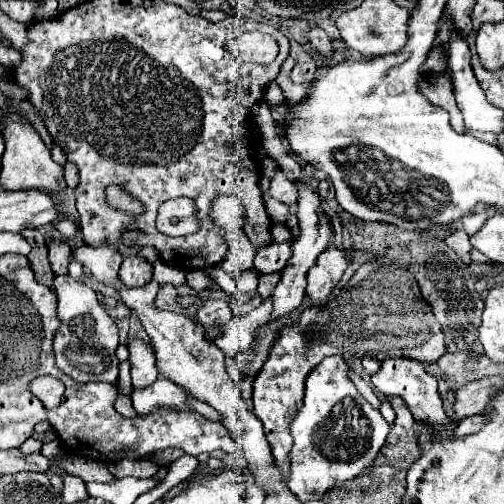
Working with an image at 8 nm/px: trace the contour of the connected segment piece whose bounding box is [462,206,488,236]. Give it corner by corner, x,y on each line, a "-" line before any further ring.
478,206
478,208
474,210
472,216
466,216
466,220
462,220
462,222
464,222
464,230
466,230
466,234
472,236
474,232
478,232
478,228
482,228
482,224
486,222
486,218
488,218
488,210
486,210
486,206

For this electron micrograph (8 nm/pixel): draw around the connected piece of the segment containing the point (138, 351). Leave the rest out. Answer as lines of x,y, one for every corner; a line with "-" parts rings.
136,338
128,344
128,350
130,350
132,386
138,390
152,386
160,374
156,368
156,358
154,358
152,346
148,342

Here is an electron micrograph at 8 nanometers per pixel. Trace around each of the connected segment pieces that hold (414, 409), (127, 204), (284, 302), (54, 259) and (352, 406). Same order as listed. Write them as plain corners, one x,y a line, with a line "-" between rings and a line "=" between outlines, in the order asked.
388,358
382,362
380,370
376,374
372,374
372,384
384,396
400,396
408,404
408,408
418,424
430,424
430,428
434,428
432,444
442,442
442,440
456,440
456,434
454,434
456,424
444,412
442,398
436,388
436,380
424,372
424,364
408,360
408,358
=
110,186
108,188
108,202
118,208
118,210
124,210
124,212
130,212
130,214
142,214
144,208
138,204
138,200
130,198
122,188
118,186
=
298,182
296,184
298,188
298,210
296,210
296,216
298,216
298,228
300,228
300,234
298,238
294,240
292,244
292,258
286,262
284,270
282,270
282,280
278,282
272,298
274,298
274,312
272,312
272,320
282,316
282,314
288,314
292,310
296,310
300,304
302,304
302,298
304,298
304,290
306,290
306,272
314,266
316,258
320,256
322,250
326,250
328,246
328,240
332,236
332,228
330,228
330,218
324,214
322,210
322,204
320,204
320,198
318,194
314,194
310,190
310,184
306,182
=
50,238
50,240
46,240
46,246
48,246
48,256
50,256
52,272
56,276
68,274
68,258
70,258
70,252
72,252
70,246
68,246
68,242
=
341,356
326,357
306,378
304,406
298,410
290,432
294,446
290,450
290,492
306,502
344,480
364,472
382,448
388,436
388,422
356,390
350,380
350,366

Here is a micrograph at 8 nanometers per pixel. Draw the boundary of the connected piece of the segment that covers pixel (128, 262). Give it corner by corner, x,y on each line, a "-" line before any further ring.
126,256
120,266
120,280
128,286
144,286
152,280
152,264
142,256

